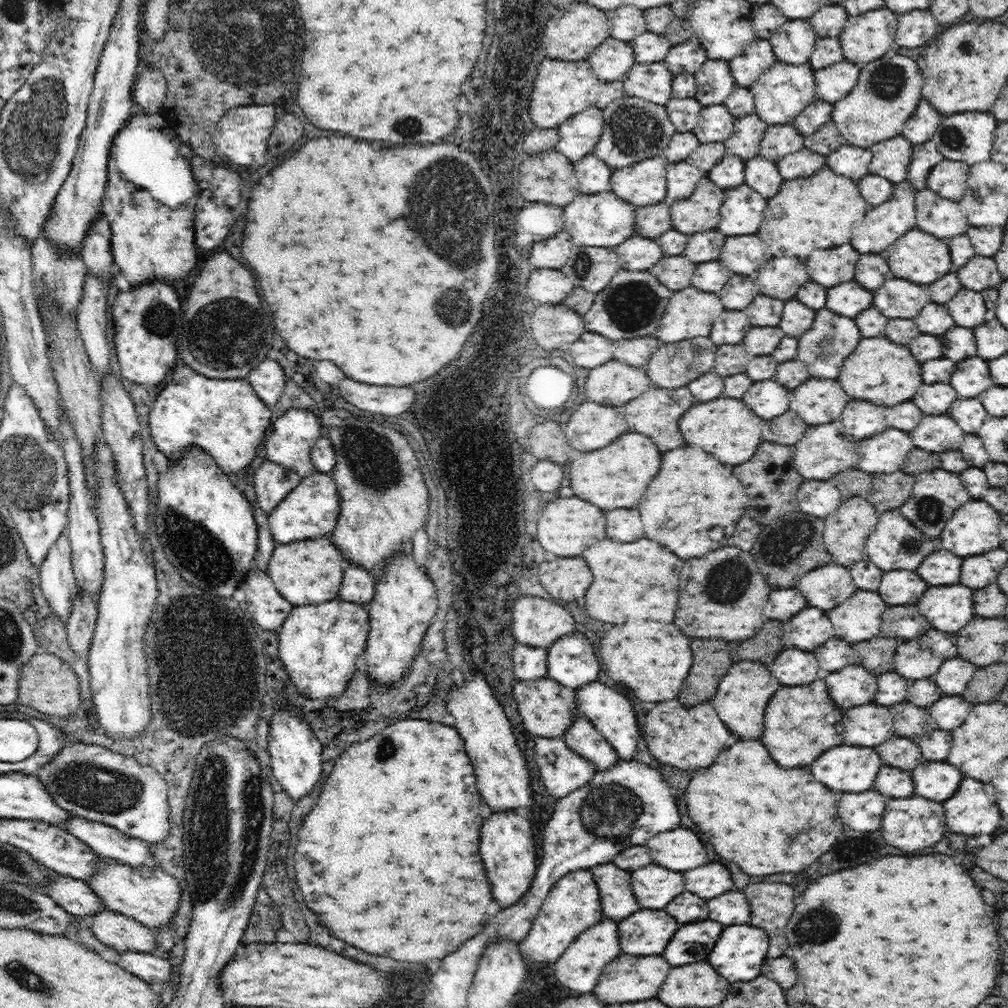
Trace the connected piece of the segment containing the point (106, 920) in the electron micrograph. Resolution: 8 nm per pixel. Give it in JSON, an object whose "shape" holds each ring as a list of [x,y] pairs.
{"shape":[[[100,909],[93,916],[91,930],[100,942],[114,947],[119,953],[155,952],[155,932],[136,919],[112,909]]]}

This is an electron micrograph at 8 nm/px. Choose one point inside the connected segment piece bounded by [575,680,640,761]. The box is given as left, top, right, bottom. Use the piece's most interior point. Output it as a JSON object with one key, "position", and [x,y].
{"position":[610,712]}

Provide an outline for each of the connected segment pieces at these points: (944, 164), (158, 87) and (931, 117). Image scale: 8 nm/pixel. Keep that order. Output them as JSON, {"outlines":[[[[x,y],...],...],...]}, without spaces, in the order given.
{"outlines":[[[[944,158],[928,174],[927,187],[951,201],[959,201],[966,190],[970,165]]],[[[148,67],[141,69],[140,77],[134,84],[133,102],[140,104],[145,112],[156,114],[162,110],[167,92],[164,73]]],[[[926,100],[920,102],[916,112],[904,123],[901,134],[913,145],[930,141],[940,126],[942,115]]]]}

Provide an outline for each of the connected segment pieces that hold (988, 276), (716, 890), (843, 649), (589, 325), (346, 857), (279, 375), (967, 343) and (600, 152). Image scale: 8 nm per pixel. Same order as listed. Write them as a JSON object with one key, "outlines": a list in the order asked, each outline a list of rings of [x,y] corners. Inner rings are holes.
{"outlines":[[[[975,254],[968,264],[958,269],[958,278],[962,286],[976,292],[992,288],[996,282],[1002,282],[996,261],[993,257],[981,254]]],[[[706,864],[696,870],[688,870],[684,874],[684,882],[686,882],[686,890],[706,900],[732,890],[734,884],[728,868],[722,864]]],[[[834,636],[815,649],[815,657],[818,661],[818,678],[824,679],[828,674],[848,666],[848,656],[852,650],[850,646],[851,643]]],[[[620,268],[610,284],[595,293],[594,304],[583,315],[585,330],[601,334],[613,341],[630,340],[639,336],[657,338],[658,327],[672,294],[673,292],[664,286],[654,274],[650,274],[650,271],[632,272]]],[[[404,720],[396,722],[394,726],[388,726],[374,738],[366,742],[358,742],[352,748],[348,748],[334,764],[330,776],[326,779],[322,792],[318,796],[318,804],[312,808],[312,812],[304,818],[300,840],[296,848],[296,878],[300,892],[306,898],[306,904],[318,914],[320,922],[326,924],[338,938],[344,942],[370,952],[378,956],[390,956],[394,960],[406,960],[406,962],[430,962],[434,958],[442,960],[450,952],[454,952],[462,942],[472,938],[484,928],[484,916],[486,906],[492,902],[490,882],[478,852],[480,842],[480,828],[482,828],[482,816],[480,816],[480,794],[476,790],[476,776],[472,774],[474,768],[470,764],[470,758],[466,756],[464,742],[456,728],[442,726],[440,722],[428,722],[428,720]]],[[[264,359],[250,374],[250,381],[256,394],[268,405],[274,406],[286,384],[284,370],[280,368],[278,360]]],[[[962,326],[950,328],[942,338],[942,356],[960,363],[976,355],[977,342],[974,330]]],[[[623,96],[603,110],[606,126],[593,154],[611,169],[621,169],[645,158],[664,155],[669,140],[676,134],[665,105],[654,104],[636,96]]]]}

